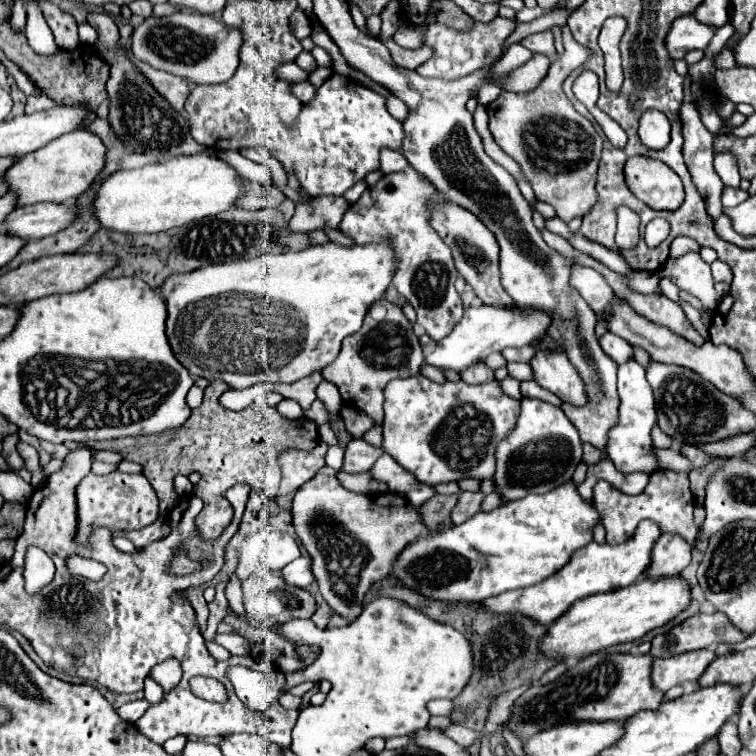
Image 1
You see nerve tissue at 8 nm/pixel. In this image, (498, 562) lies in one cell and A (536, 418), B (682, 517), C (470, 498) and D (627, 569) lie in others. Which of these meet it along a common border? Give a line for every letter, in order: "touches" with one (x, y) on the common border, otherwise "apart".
A: touches (537, 493)
B: touches (598, 508)
C: touches (466, 520)
D: touches (543, 579)

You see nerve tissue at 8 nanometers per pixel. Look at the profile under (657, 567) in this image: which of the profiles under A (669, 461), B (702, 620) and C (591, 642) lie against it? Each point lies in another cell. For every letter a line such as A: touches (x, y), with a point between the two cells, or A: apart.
A: apart
B: apart
C: touches (662, 576)

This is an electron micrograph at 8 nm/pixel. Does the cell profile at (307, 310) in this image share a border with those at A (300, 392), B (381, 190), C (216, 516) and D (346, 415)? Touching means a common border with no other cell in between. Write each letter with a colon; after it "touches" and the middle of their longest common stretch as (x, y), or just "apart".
A: touches (293, 381)
B: touches (393, 250)
C: touches (223, 380)
D: apart

